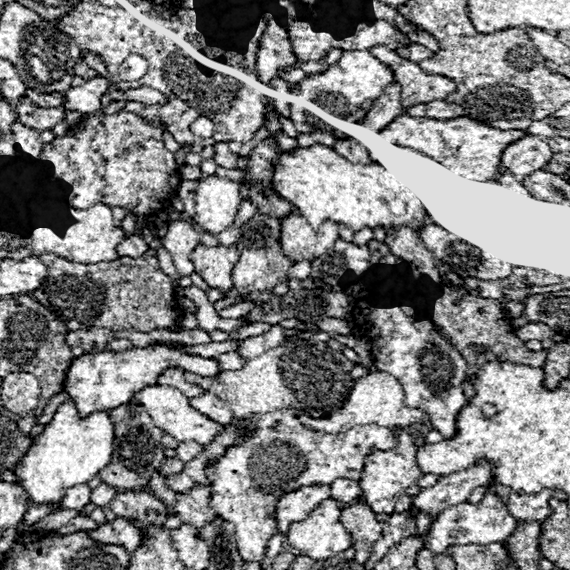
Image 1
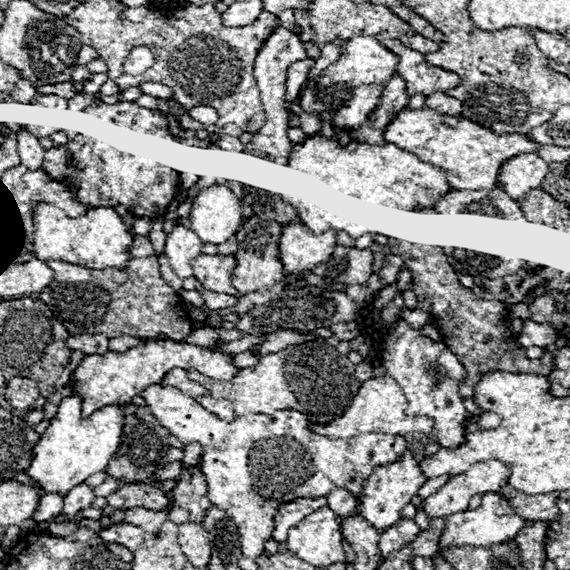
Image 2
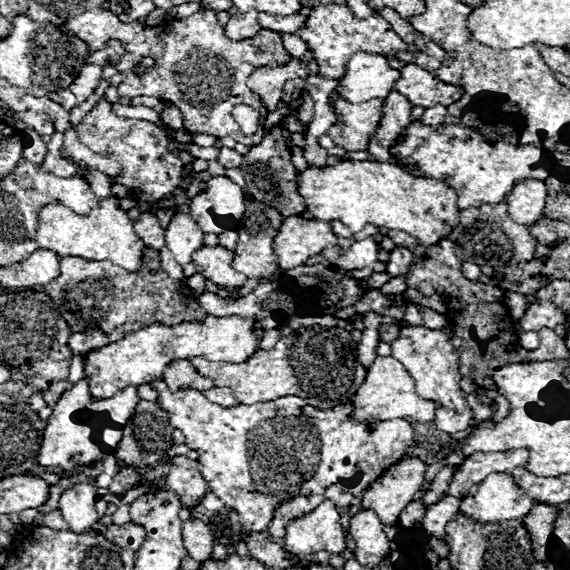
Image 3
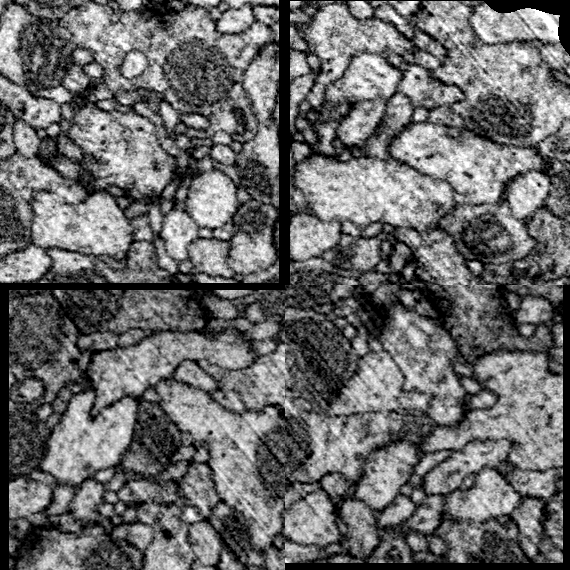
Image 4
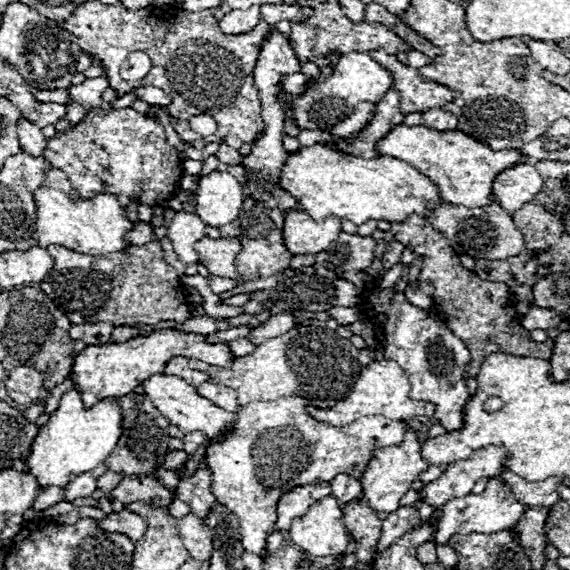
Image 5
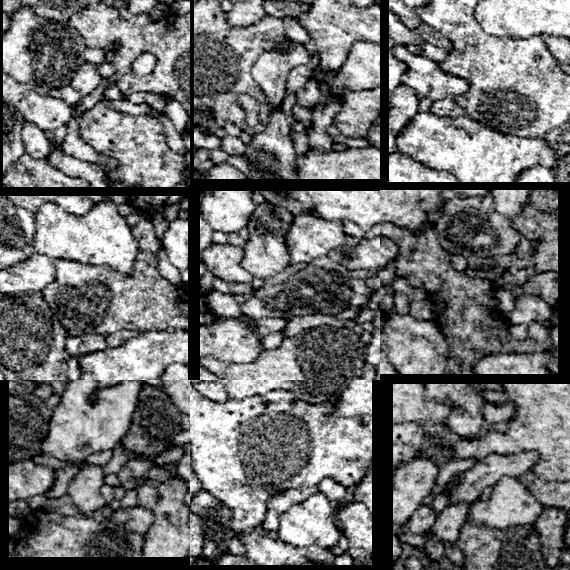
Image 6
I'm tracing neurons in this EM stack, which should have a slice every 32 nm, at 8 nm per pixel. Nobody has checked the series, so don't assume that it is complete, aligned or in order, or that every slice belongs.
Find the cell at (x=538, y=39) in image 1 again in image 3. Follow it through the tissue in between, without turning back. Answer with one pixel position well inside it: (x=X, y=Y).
(x=560, y=62)

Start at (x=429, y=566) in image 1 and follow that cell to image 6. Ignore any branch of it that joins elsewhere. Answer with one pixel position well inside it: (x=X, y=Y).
(x=434, y=548)

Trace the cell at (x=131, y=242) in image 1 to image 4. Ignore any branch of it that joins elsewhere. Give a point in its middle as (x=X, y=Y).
(x=142, y=231)

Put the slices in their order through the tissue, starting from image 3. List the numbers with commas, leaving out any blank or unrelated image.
3, 6, 4, 2, 5, 1

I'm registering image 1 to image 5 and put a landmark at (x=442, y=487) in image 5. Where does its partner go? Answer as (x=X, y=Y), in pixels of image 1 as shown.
(x=439, y=495)

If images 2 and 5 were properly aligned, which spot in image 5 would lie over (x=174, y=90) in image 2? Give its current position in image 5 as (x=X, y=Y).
(x=173, y=97)

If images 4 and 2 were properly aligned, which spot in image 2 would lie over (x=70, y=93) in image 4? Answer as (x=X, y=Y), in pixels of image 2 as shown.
(x=77, y=89)

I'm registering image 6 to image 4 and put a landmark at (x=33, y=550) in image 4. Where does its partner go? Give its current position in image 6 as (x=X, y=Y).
(x=32, y=532)

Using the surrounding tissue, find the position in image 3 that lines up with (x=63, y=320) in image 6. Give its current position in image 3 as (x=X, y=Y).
(x=66, y=314)

